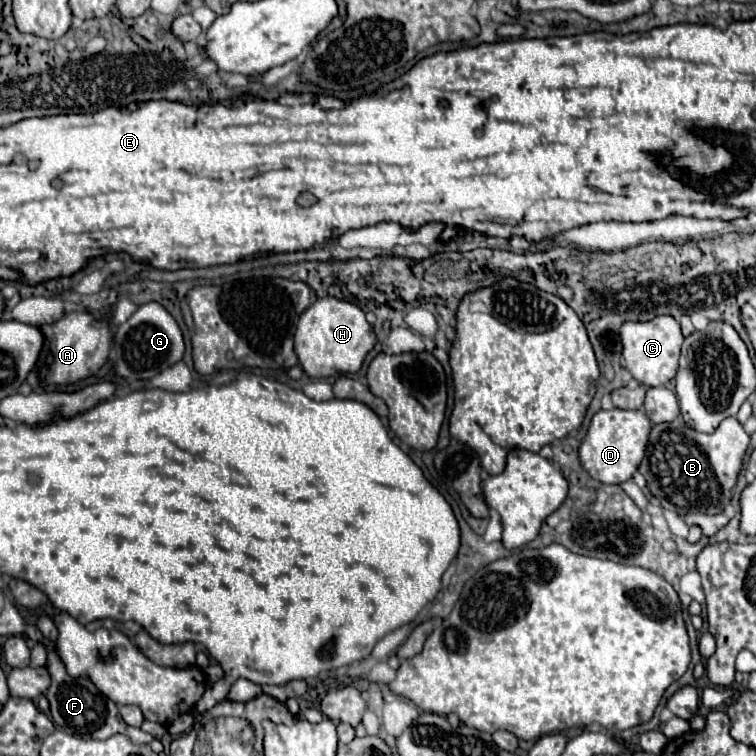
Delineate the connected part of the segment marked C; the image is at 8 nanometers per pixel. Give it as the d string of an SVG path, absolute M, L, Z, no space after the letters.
M658 315L656 319L644 323L636 323L636 321L622 323L620 343L622 343L622 357L626 361L626 369L636 381L644 383L646 387L658 387L674 379L678 369L680 347L682 347L682 331L674 317Z

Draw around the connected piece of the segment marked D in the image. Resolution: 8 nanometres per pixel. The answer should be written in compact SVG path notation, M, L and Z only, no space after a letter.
M600 409L590 425L588 433L584 435L580 447L578 447L578 457L582 467L588 471L588 475L600 483L606 485L616 485L632 479L636 473L638 463L644 457L646 443L648 443L648 433L650 433L650 419L644 415L642 409L612 409L604 411Z

